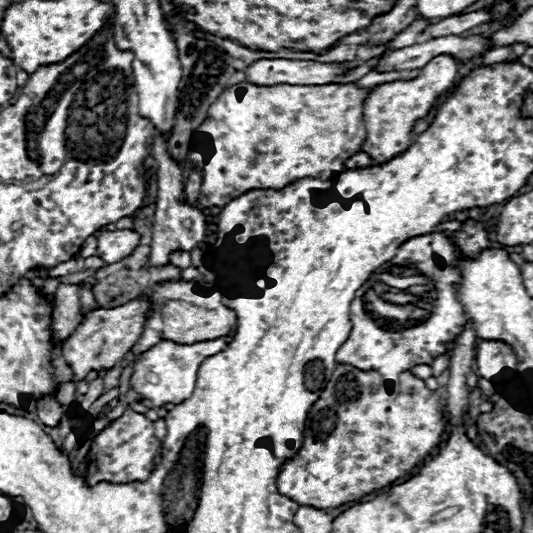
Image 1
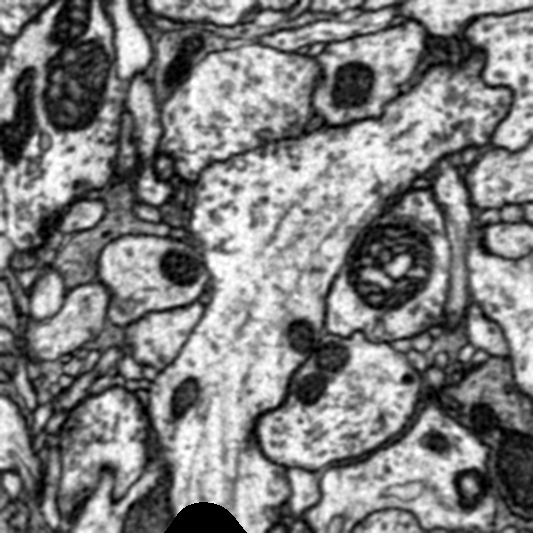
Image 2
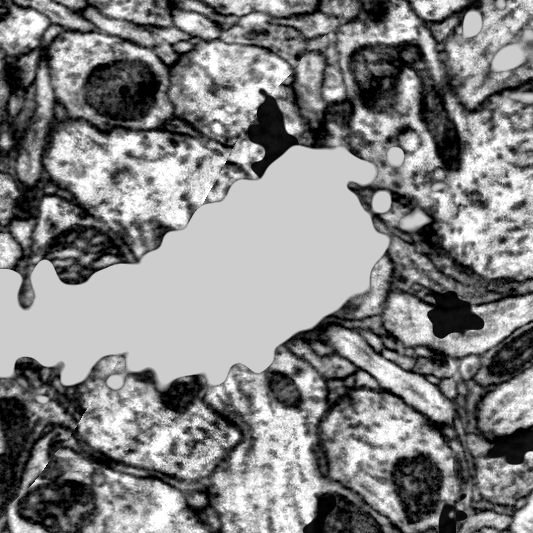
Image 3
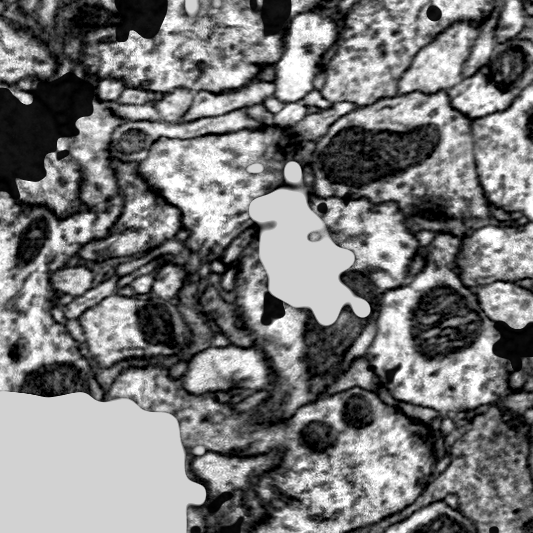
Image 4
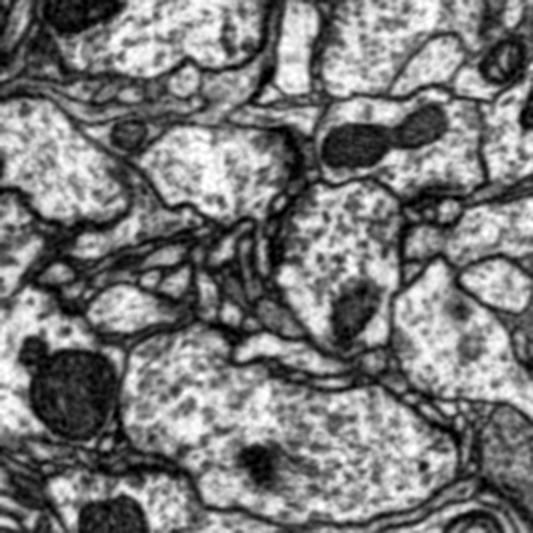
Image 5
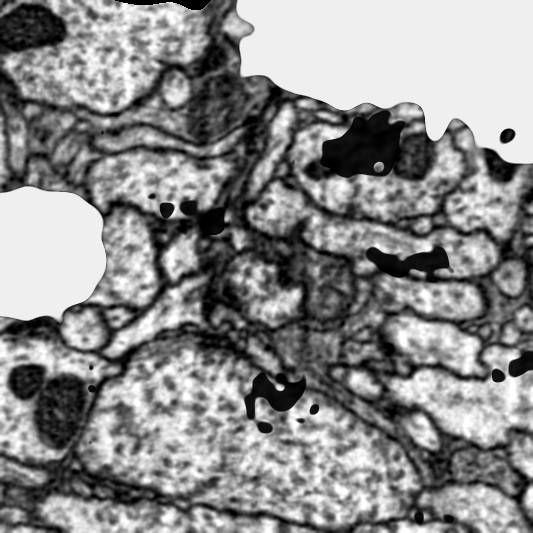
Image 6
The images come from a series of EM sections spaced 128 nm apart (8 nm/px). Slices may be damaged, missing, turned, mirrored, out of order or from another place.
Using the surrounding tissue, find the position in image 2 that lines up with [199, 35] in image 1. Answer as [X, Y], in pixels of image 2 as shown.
[177, 15]

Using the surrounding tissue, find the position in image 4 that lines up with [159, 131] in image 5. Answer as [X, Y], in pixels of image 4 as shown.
[148, 138]

